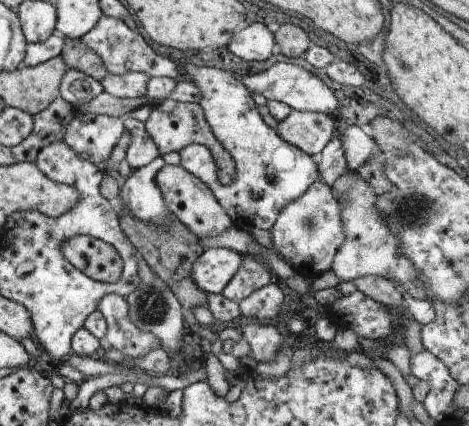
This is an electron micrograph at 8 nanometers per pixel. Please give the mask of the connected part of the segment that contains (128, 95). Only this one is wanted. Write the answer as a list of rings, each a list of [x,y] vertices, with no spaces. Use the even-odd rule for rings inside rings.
[[[128,72],[124,75],[108,73],[99,84],[103,87],[103,91],[111,96],[120,99],[142,99],[148,94],[149,82],[150,76],[146,74]]]

